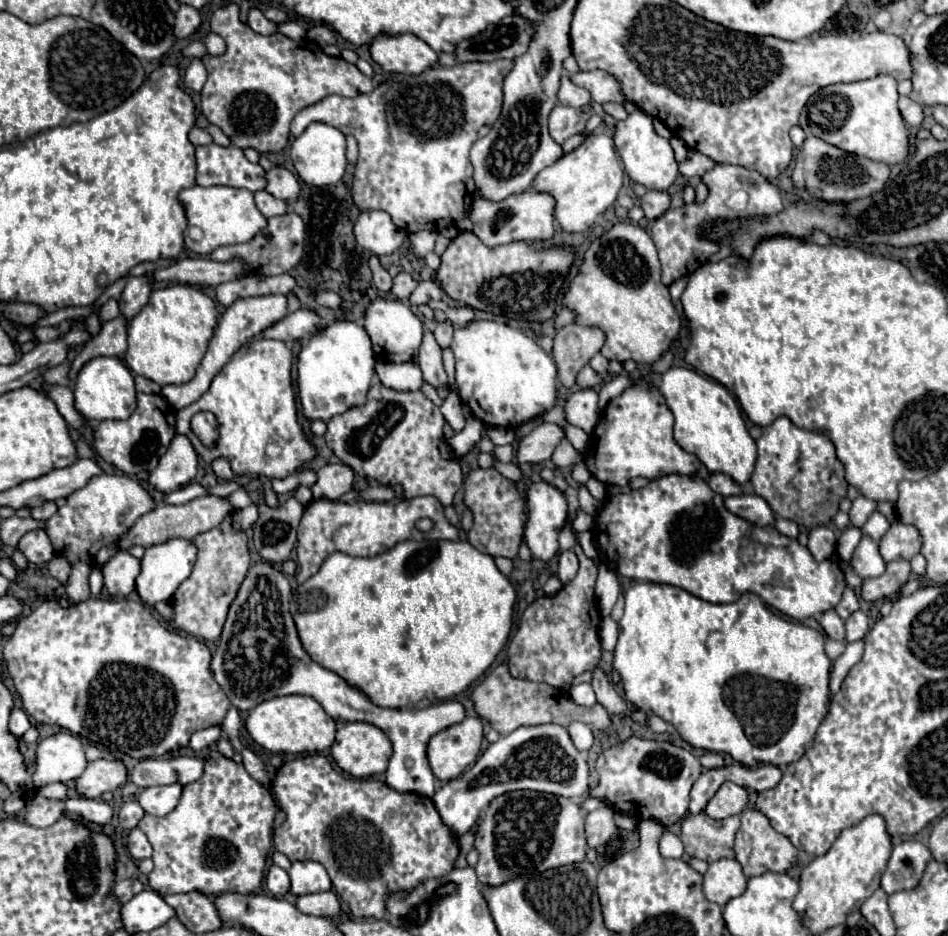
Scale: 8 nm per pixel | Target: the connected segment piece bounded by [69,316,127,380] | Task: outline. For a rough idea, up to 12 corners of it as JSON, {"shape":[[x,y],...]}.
{"shape":[[125,316],[103,322],[71,364],[71,380],[95,356],[127,350]]}

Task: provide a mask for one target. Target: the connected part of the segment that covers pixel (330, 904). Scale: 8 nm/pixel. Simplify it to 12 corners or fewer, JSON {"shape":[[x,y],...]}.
{"shape":[[333,890],[305,894],[295,900],[303,914],[337,916],[339,898]]}

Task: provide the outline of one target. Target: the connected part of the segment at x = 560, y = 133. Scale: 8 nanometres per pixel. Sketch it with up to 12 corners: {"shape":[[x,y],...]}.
{"shape":[[557,104],[549,134],[557,144],[581,134],[593,110]]}

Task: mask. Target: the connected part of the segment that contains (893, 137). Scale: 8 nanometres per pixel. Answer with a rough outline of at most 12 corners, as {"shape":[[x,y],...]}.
{"shape":[[897,82],[815,92],[799,126],[845,152],[899,164],[909,134]]}

